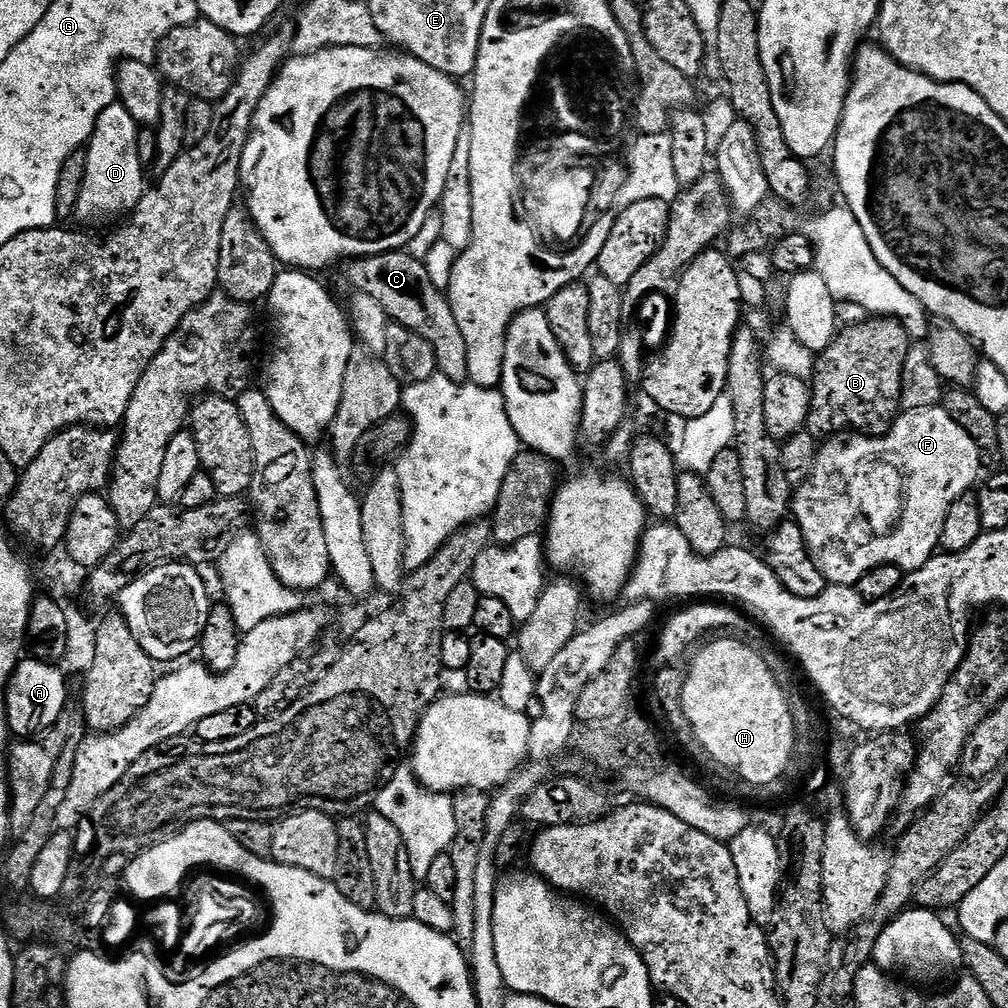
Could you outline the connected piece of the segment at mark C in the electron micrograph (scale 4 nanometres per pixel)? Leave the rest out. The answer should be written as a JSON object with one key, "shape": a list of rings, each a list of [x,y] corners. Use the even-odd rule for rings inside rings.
{"shape":[[[406,250],[383,252],[381,255],[362,256],[351,259],[346,276],[355,291],[369,294],[381,303],[388,318],[414,334],[422,334],[436,351],[439,371],[457,382],[468,375],[468,350],[462,330],[458,330],[458,318],[450,306],[447,295],[432,281],[428,264],[414,258]]]}

